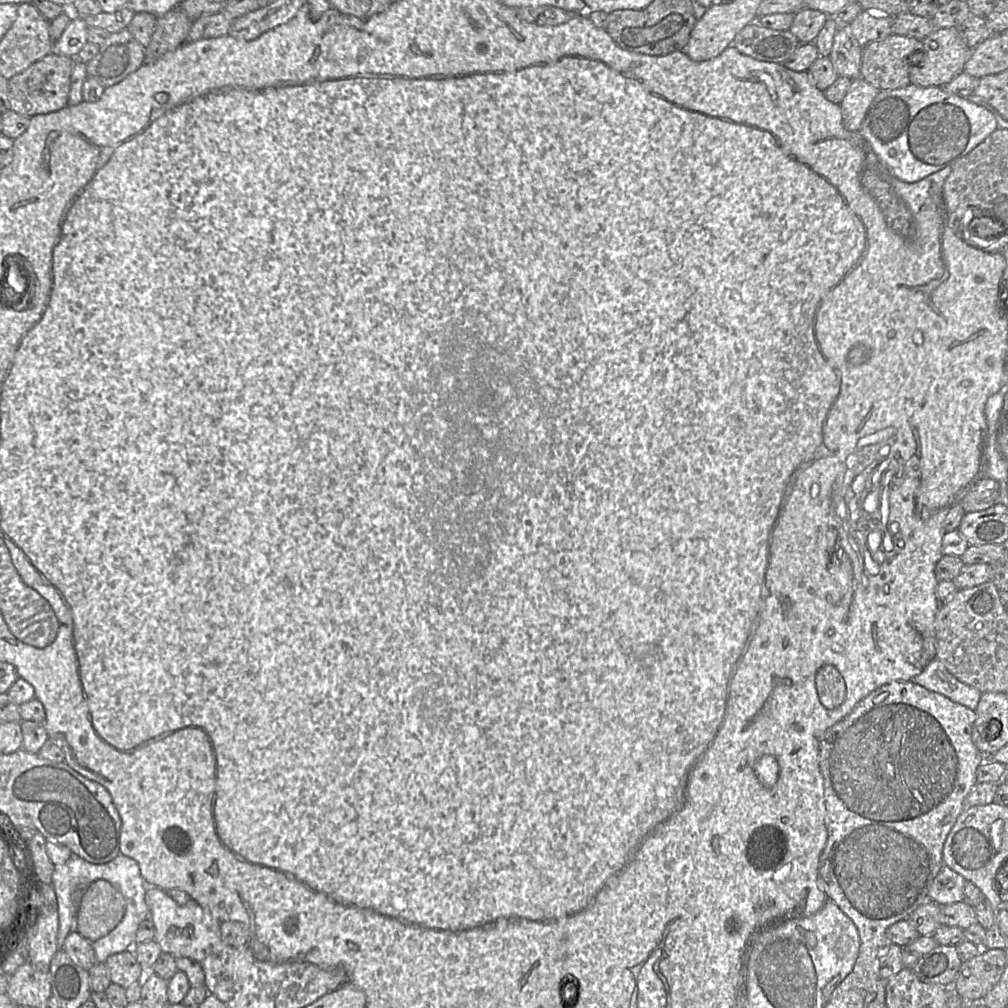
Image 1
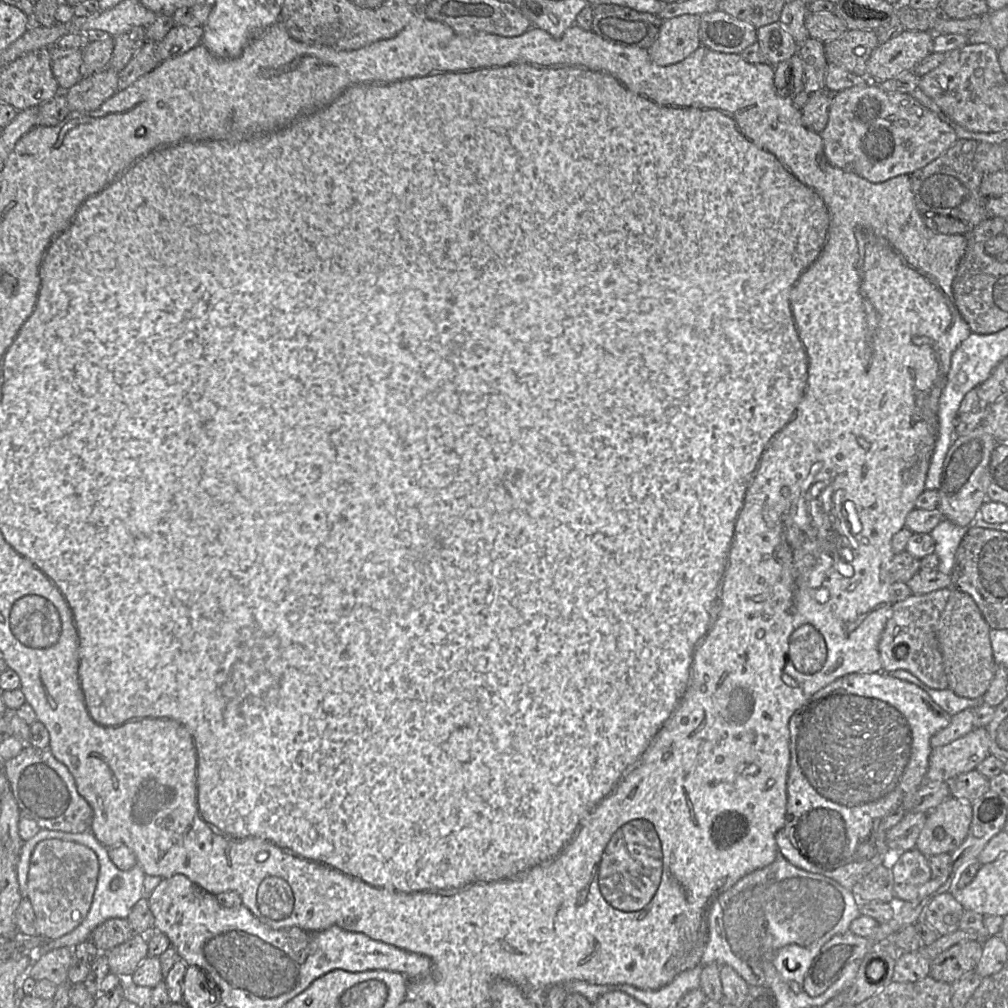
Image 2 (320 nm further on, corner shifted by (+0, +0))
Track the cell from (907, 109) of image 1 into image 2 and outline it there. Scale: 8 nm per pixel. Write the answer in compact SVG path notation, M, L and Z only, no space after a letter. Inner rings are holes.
M872 82L835 93L829 108L827 125L819 135L823 140L824 155L831 165L872 183L884 182L902 174L910 175L941 156L958 139L949 124L908 93L885 91Z

